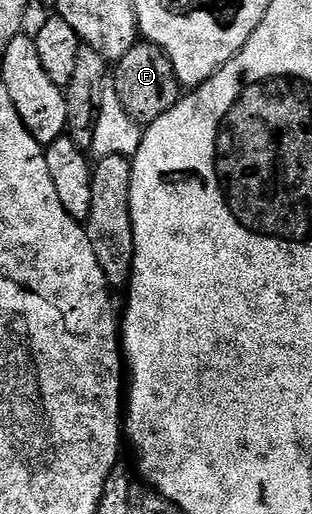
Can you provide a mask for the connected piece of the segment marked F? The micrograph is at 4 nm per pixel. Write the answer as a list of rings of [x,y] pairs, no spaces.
[[[138,42],[126,50],[121,60],[115,61],[114,90],[124,109],[144,126],[162,118],[162,114],[173,108],[182,95],[182,85],[170,58],[158,45],[147,42]]]

